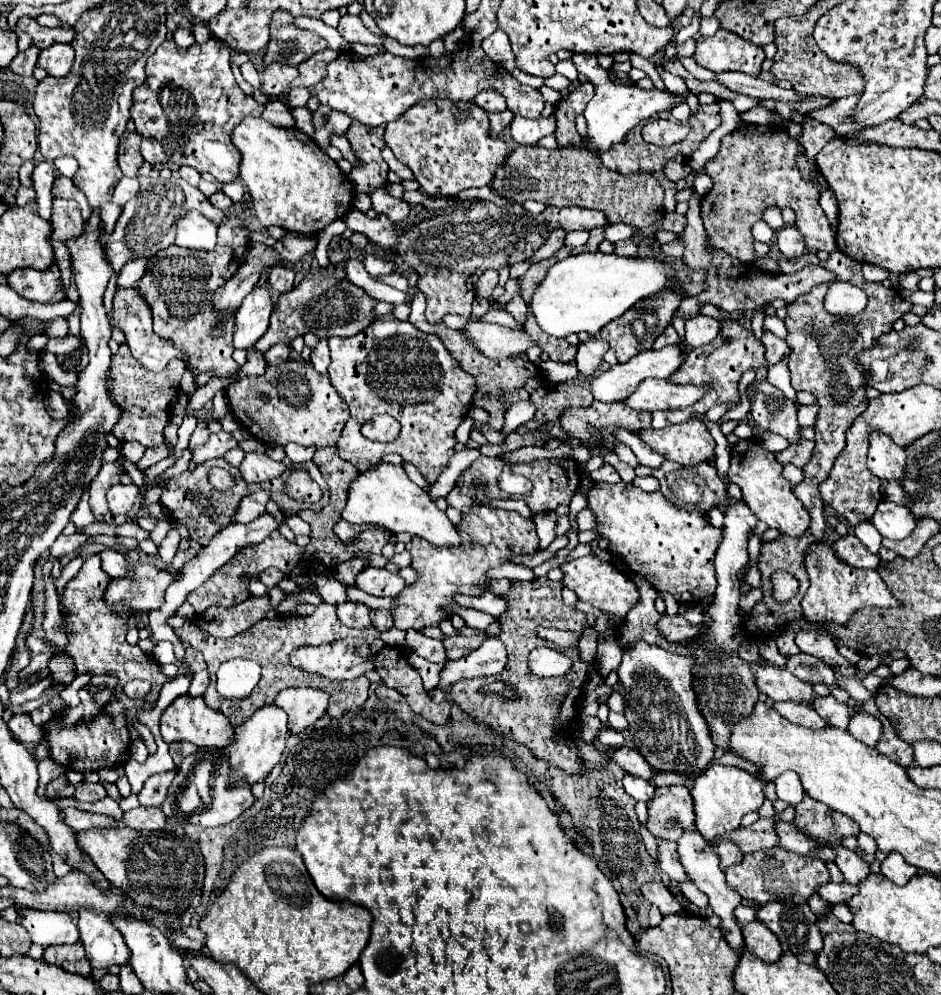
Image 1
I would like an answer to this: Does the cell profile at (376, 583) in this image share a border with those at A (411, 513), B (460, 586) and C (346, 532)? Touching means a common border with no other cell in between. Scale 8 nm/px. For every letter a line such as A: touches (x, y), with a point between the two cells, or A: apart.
A: apart
B: touches (401, 591)
C: apart

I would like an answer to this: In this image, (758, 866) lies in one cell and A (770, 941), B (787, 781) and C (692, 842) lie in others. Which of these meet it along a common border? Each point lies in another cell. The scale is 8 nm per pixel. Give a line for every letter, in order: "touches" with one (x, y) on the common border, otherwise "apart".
A: apart
B: apart
C: touches (732, 886)

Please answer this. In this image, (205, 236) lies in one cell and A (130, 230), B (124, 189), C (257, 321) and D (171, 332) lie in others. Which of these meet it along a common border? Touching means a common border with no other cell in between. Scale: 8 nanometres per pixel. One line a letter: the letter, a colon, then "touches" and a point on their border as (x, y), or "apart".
A: touches (187, 213)
B: apart
C: apart
D: touches (199, 249)

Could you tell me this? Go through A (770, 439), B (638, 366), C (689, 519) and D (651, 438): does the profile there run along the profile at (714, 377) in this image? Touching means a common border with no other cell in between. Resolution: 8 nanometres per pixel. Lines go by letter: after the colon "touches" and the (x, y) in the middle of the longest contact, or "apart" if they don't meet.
A: apart
B: touches (678, 366)
C: apart
D: touches (681, 421)

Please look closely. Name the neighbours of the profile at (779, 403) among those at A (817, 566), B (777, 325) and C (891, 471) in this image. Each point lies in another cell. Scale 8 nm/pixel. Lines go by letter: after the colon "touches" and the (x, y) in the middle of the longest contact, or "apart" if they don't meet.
A: apart
B: apart
C: apart

